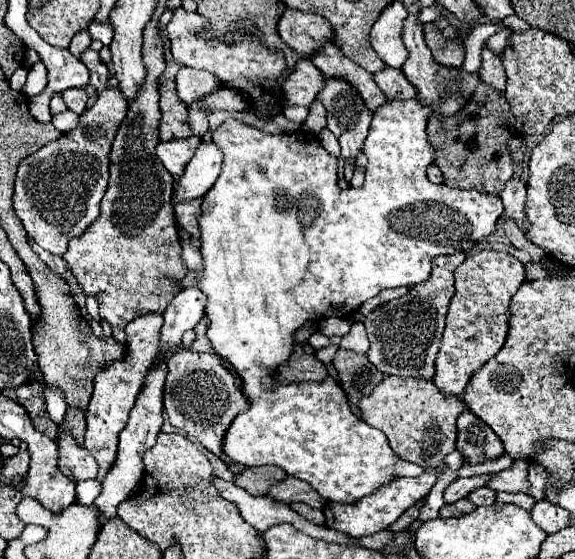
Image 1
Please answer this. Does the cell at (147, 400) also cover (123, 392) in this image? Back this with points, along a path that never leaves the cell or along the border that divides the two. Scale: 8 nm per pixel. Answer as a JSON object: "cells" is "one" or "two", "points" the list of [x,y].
{"cells":"two","points":[[117,448],[121,430],[124,430],[128,424],[130,411],[138,398],[138,393],[141,393],[144,377],[154,367],[156,362]]}

